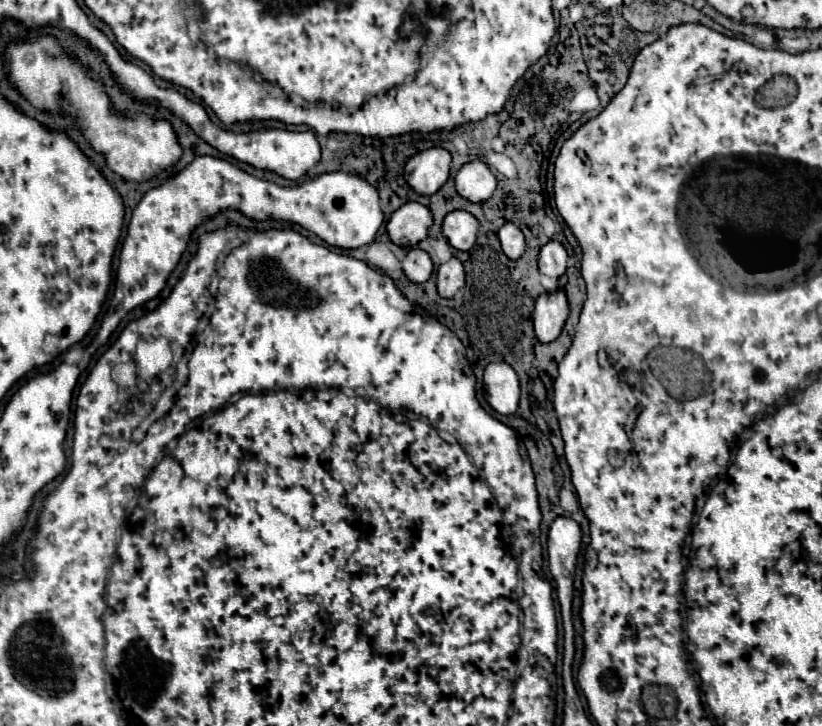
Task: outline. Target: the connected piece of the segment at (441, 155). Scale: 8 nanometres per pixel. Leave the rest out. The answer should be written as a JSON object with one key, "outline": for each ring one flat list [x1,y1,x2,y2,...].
{"outline":[[444,148,418,152,404,166,404,180,420,196,436,194,450,176,450,160,450,152]]}

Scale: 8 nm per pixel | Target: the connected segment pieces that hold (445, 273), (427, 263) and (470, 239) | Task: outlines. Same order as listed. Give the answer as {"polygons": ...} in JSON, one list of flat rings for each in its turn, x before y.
{"polygons":[[[450,258,436,272,436,288,442,298,454,298,464,286,464,268,458,258]],[[414,248,414,250,410,250,406,254,406,258,402,262,402,270,408,276,408,280,412,280,416,284,422,284,422,282,426,282,430,278,434,266,432,266,430,256,424,250]],[[454,210,450,214,446,214,444,222,442,222,442,234,448,240,448,244,456,250,470,250,476,242,476,228,478,222,472,214,464,212,464,210]]]}

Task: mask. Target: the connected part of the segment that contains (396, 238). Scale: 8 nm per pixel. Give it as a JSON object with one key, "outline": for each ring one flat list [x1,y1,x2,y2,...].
{"outline":[[408,202,390,216,386,232,396,246,408,248,424,240,430,226,432,226,430,210,426,210,426,206,418,202]]}

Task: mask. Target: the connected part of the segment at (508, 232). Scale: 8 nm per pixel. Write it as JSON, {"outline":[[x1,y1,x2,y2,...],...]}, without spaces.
{"outline":[[506,222,498,230,498,238,500,238,504,254,510,260,518,260,522,256,522,252,524,252,524,236,522,236,522,232,520,232,518,226,514,226,512,222]]}

